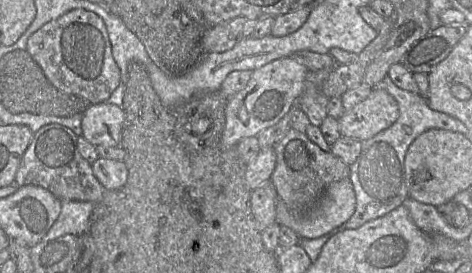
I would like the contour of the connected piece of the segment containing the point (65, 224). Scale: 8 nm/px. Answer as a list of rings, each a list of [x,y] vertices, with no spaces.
[[[61,200],[61,212],[41,241],[88,231],[94,203],[88,201]]]

